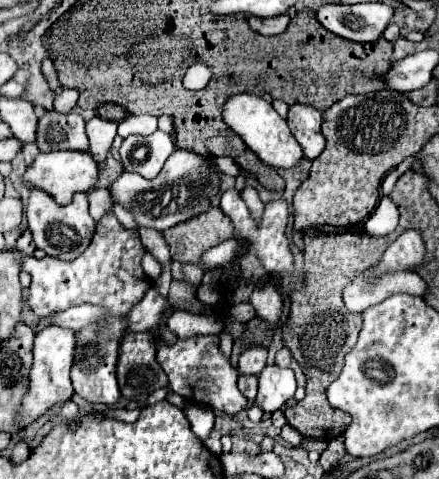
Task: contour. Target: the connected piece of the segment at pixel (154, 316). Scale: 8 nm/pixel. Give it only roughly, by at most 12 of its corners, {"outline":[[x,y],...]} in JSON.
{"outline":[[151,285],[127,313],[127,331],[155,331],[165,299]]}

